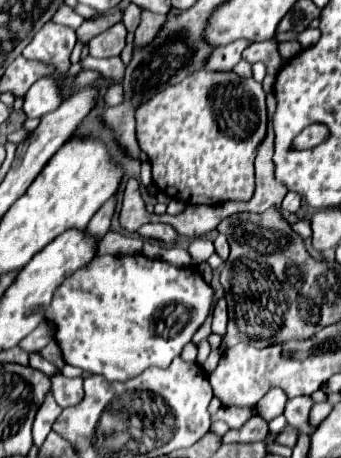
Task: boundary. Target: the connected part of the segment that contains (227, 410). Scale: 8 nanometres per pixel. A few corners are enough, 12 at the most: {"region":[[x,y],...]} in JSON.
{"region":[[237,406],[222,407],[211,422],[224,421],[230,429],[240,428],[256,411]]}

